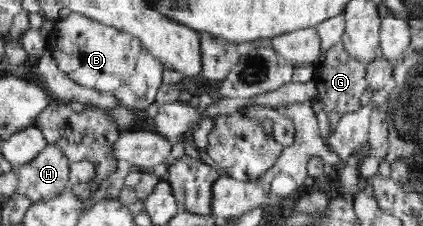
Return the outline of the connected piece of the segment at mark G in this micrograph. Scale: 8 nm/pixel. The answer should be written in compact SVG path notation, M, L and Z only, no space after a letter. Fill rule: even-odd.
M338 42L334 47L319 55L315 61L315 68L313 81L317 87L317 96L323 103L323 111L329 118L333 133L342 116L347 112L358 110L363 105L360 98L368 87L366 78L364 78L367 65L357 62L356 59L349 56L344 50L344 46Z

